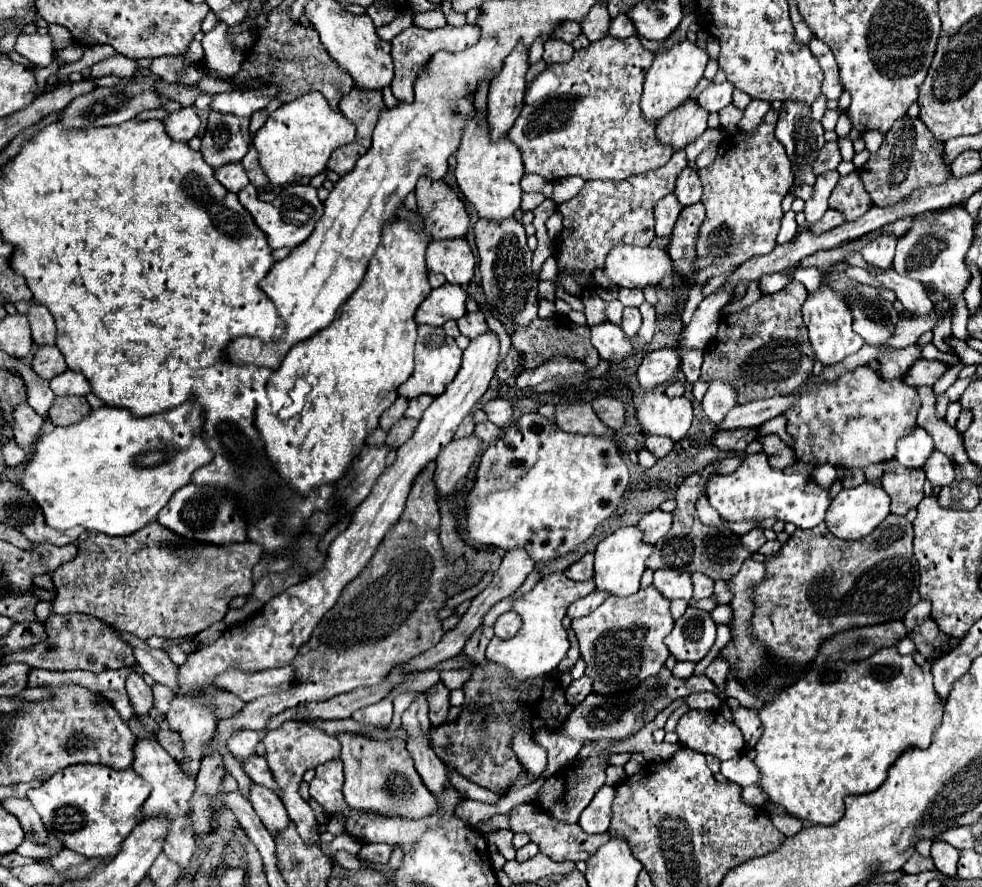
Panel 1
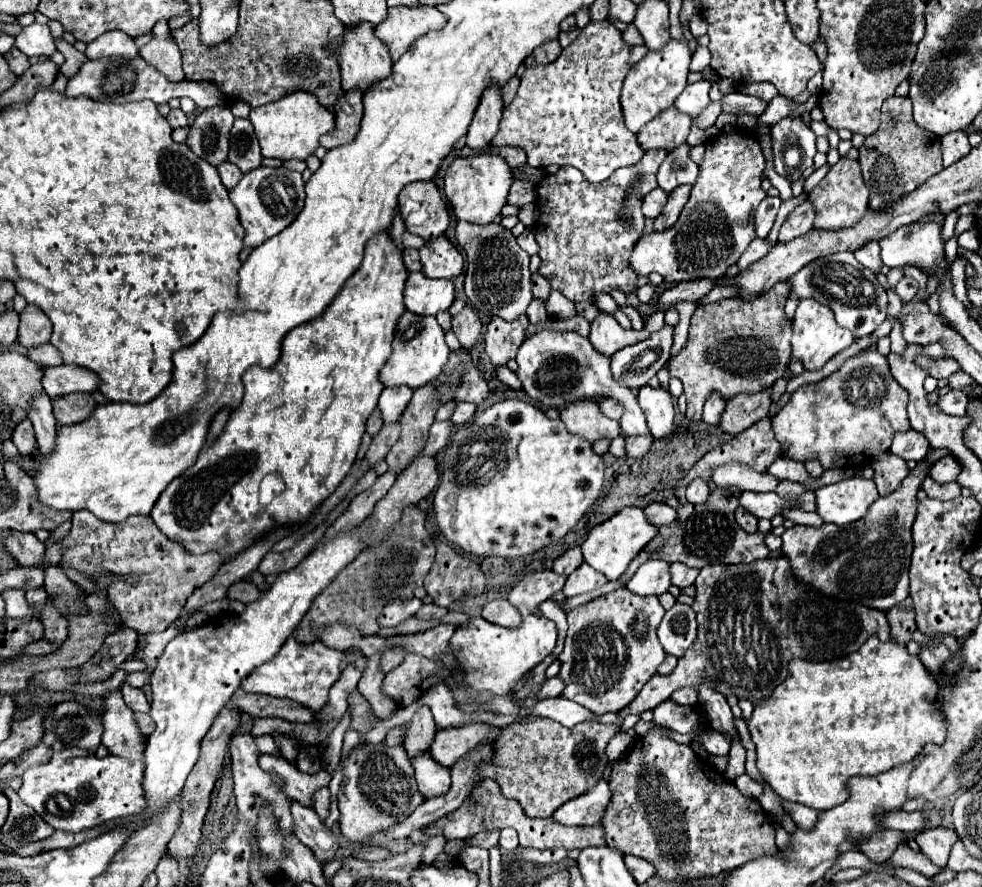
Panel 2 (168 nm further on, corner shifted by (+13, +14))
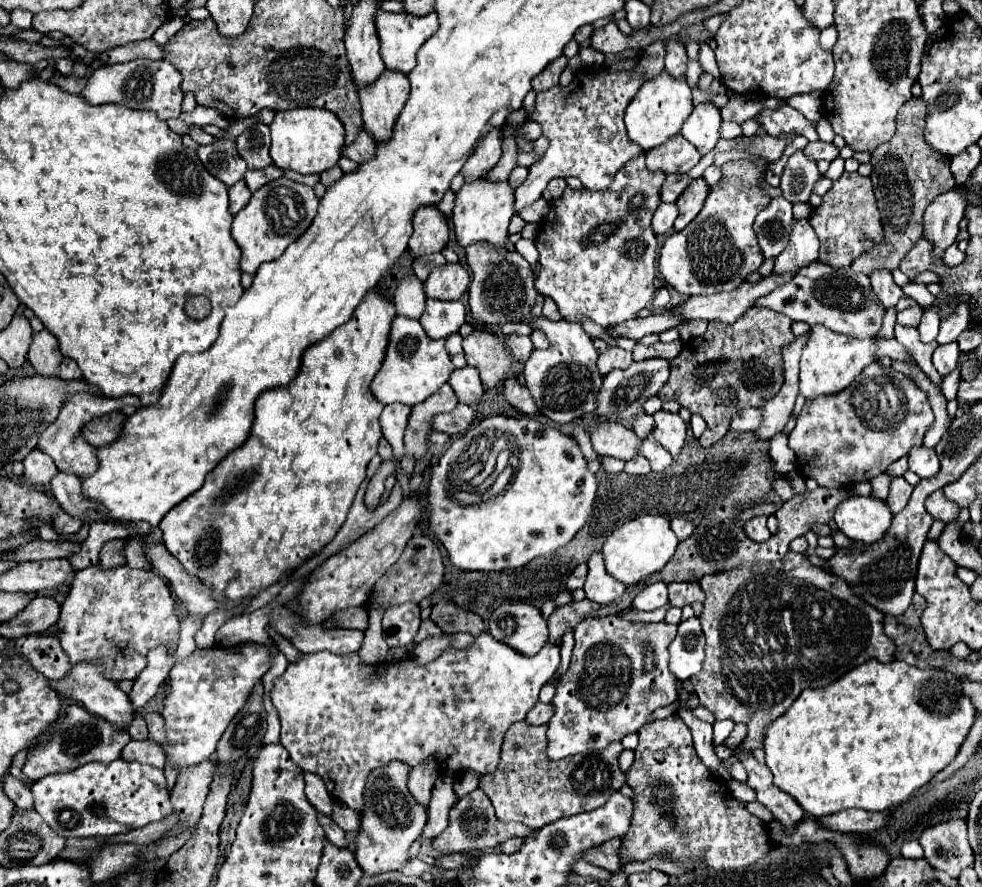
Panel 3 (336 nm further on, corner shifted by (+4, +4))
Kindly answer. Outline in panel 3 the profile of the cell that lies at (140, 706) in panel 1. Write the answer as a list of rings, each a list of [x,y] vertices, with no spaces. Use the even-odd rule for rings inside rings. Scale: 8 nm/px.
[[[145,713],[143,715],[147,721],[147,729],[149,729],[149,739],[163,745],[165,743],[165,725],[163,725],[163,717],[159,713]]]

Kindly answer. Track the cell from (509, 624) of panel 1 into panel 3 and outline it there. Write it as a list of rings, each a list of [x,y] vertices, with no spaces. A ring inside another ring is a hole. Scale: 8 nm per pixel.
[[[503,603],[497,607],[489,619],[489,633],[527,657],[537,655],[549,637],[547,621],[529,603]]]

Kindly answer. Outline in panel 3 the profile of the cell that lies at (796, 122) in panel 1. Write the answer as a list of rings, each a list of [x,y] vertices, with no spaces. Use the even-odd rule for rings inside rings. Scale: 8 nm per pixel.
[[[797,151],[793,157],[789,157],[779,187],[783,197],[787,197],[791,203],[809,203],[813,185],[819,177],[817,163],[809,161],[803,151]]]

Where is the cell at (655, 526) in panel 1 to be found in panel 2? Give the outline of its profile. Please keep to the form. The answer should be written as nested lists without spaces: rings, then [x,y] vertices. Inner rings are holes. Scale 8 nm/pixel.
[[[650,503],[648,507],[644,507],[644,513],[646,513],[646,519],[656,527],[672,523],[676,519],[676,511],[666,503]]]

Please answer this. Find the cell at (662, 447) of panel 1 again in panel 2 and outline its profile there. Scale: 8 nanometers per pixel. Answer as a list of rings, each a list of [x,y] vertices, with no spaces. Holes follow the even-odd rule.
[[[648,433],[646,437],[626,437],[626,453],[630,457],[644,457],[654,443],[654,437]]]

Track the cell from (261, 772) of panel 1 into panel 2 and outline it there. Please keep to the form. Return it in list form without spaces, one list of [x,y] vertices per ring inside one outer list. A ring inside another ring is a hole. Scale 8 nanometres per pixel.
[[[260,755],[258,765],[262,771],[266,773],[276,773],[278,777],[282,777],[282,793],[286,793],[286,797],[296,799],[300,805],[312,805],[312,793],[320,787],[326,787],[330,783],[330,775],[326,771],[320,771],[316,775],[306,775],[300,773],[296,769],[294,763],[286,761],[284,757],[278,755]]]

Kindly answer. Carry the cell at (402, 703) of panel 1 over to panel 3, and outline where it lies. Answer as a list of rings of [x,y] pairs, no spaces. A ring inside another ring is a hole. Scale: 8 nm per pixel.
[[[481,633],[479,637],[475,637],[475,643],[469,649],[463,649],[461,651],[461,649],[449,647],[447,651],[443,651],[439,655],[439,659],[435,659],[431,663],[425,663],[425,665],[417,665],[411,657],[405,657],[405,659],[395,661],[395,663],[365,665],[359,659],[357,653],[351,653],[351,655],[335,655],[335,653],[329,653],[329,651],[319,651],[319,653],[313,653],[313,655],[303,655],[299,661],[289,663],[287,671],[281,677],[275,679],[275,687],[273,687],[273,705],[275,705],[275,709],[279,713],[279,721],[281,721],[281,745],[289,751],[291,759],[295,759],[295,763],[303,771],[315,773],[315,775],[319,775],[325,781],[325,787],[331,793],[331,797],[339,799],[341,803],[347,803],[347,807],[351,807],[353,811],[363,811],[365,809],[363,789],[365,789],[365,783],[367,783],[369,773],[373,769],[377,769],[377,767],[383,767],[383,765],[395,761],[395,759],[401,761],[401,763],[405,763],[405,765],[409,765],[409,769],[411,769],[411,767],[417,767],[419,763],[423,763],[425,759],[435,757],[437,763],[439,763],[441,773],[445,773],[445,775],[457,777],[463,771],[473,771],[473,773],[477,773],[477,777],[483,777],[483,775],[487,775],[487,773],[491,773],[491,771],[497,769],[505,731],[513,723],[525,719],[527,711],[537,703],[537,697],[539,697],[541,687],[547,681],[551,681],[551,677],[555,675],[555,671],[559,667],[559,661],[561,661],[561,657],[559,657],[559,647],[557,645],[547,643],[541,649],[541,653],[537,653],[535,657],[523,657],[517,651],[513,651],[511,647],[495,641],[489,633]]]

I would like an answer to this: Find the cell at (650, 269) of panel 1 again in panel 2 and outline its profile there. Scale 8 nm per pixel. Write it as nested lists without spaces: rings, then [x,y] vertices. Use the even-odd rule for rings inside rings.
[[[734,129],[712,137],[704,147],[706,153],[698,165],[698,181],[676,225],[662,233],[642,235],[634,245],[628,265],[638,277],[660,273],[672,285],[700,277],[722,277],[730,265],[736,265],[752,239],[756,239],[752,215],[766,197],[760,185],[766,161],[758,139]]]

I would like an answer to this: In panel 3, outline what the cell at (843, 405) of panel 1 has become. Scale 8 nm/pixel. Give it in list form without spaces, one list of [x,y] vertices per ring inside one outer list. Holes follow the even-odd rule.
[[[879,363],[873,367],[877,367],[877,373],[871,369],[871,375],[861,375],[839,395],[825,395],[815,401],[807,401],[789,435],[789,447],[797,455],[799,471],[823,487],[853,487],[855,483],[871,481],[879,473],[885,473],[893,461],[907,455],[911,447],[923,443],[925,431],[935,421],[927,393],[919,389],[913,379],[893,369],[883,369]]]

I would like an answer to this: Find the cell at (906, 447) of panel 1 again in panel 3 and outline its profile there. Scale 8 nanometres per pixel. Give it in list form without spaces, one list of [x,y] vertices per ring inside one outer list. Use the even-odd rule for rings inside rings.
[[[913,447],[909,451],[909,469],[913,473],[917,473],[921,479],[923,477],[933,477],[939,473],[939,459],[935,455],[933,449],[927,449],[927,447]]]

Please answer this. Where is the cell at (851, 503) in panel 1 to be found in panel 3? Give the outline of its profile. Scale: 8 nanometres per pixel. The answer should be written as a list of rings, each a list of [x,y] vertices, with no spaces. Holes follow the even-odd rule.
[[[849,497],[839,503],[835,511],[835,523],[839,525],[839,531],[865,545],[881,543],[891,519],[893,515],[889,507],[877,497]]]

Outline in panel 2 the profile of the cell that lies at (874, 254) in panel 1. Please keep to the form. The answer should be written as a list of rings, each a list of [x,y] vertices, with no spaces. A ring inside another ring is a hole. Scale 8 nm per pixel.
[[[868,241],[862,249],[854,251],[854,257],[872,273],[880,273],[882,269],[882,259],[880,259],[880,247],[878,241]]]

